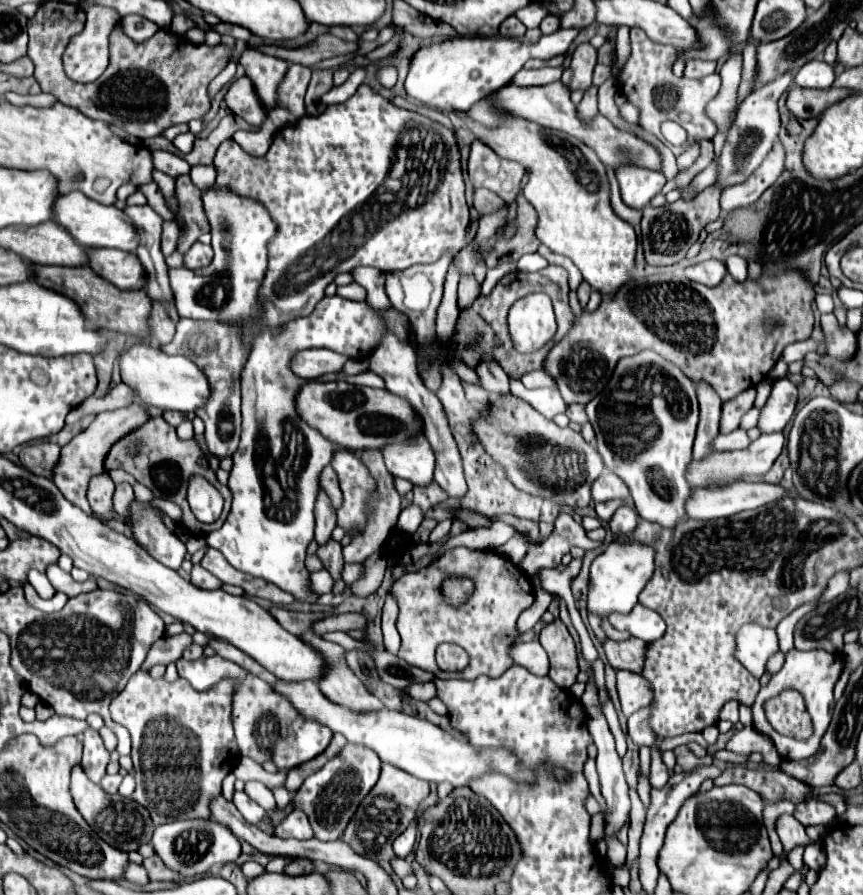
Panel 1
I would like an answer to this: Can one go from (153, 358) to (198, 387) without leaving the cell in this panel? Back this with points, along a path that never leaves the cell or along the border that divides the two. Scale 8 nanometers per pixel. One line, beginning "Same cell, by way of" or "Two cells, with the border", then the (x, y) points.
Same cell, by way of (194, 386)

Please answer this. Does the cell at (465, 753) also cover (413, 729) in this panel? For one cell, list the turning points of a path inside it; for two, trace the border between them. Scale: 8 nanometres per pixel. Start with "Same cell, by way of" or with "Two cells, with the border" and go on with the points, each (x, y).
Same cell, by way of (438, 748)

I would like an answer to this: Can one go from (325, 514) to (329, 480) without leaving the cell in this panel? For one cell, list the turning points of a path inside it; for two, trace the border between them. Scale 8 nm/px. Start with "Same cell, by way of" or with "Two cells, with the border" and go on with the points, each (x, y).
Two cells, with the border (319, 486), (322, 486), (326, 490), (328, 497), (330, 497), (331, 499), (332, 505), (337, 510)

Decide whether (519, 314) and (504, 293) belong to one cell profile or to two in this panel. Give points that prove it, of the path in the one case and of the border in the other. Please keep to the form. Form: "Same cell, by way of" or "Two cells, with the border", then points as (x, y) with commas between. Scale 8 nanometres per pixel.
Two cells, with the border (538, 295), (526, 296), (516, 301), (509, 310), (507, 318), (509, 325), (508, 333), (511, 335), (514, 347), (520, 353), (530, 353)

